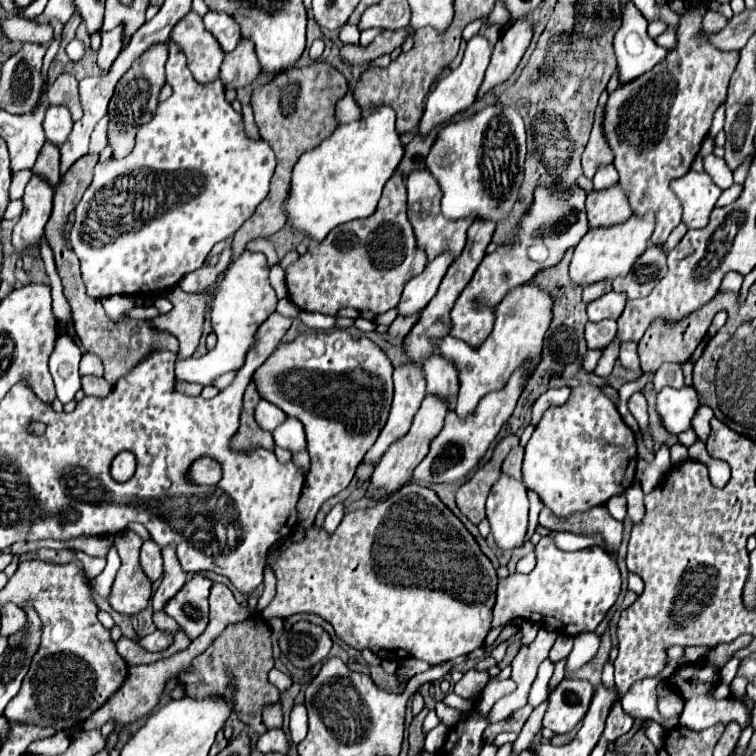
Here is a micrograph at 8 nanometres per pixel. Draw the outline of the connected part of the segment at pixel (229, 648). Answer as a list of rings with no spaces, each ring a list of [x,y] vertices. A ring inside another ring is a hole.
[[[243,620],[227,626],[223,634],[199,656],[187,674],[179,678],[179,682],[187,684],[187,694],[195,698],[209,696],[227,696],[233,700],[233,712],[247,726],[257,732],[265,730],[261,720],[261,708],[265,704],[279,700],[279,690],[269,684],[267,674],[273,668],[273,650],[271,650],[271,632],[265,620]],[[235,682],[235,684],[231,684]]]

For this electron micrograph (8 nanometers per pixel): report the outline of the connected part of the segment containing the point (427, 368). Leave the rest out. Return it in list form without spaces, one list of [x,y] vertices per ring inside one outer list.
[[[443,356],[427,358],[427,362],[423,362],[423,374],[427,380],[427,394],[435,394],[447,402],[449,410],[455,410],[459,390],[455,366],[451,366],[451,362],[447,362]]]

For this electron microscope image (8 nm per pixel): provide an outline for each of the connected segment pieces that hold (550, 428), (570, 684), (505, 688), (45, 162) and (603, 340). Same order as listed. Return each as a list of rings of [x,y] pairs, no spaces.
[[[597,386],[573,388],[563,406],[549,408],[537,424],[529,444],[525,446],[523,478],[527,488],[535,490],[543,504],[559,518],[569,518],[575,512],[587,512],[593,506],[605,504],[611,496],[623,494],[635,480],[637,472],[637,438],[623,422],[615,404]]]
[[[563,678],[549,696],[543,726],[553,730],[555,734],[571,732],[577,726],[577,722],[581,722],[587,714],[591,698],[593,686],[587,680]]]
[[[509,678],[509,680],[501,680],[501,682],[493,682],[493,684],[489,684],[489,686],[485,688],[483,698],[475,704],[475,708],[477,708],[479,712],[483,712],[483,714],[489,712],[491,706],[493,706],[499,698],[511,694],[515,688],[517,688],[517,684],[515,684],[511,678]]]
[[[45,142],[45,146],[39,152],[39,158],[33,166],[33,172],[41,178],[45,178],[51,186],[59,184],[59,148],[51,142]]]
[[[603,320],[603,322],[587,322],[585,326],[585,338],[587,348],[605,348],[615,336],[615,322]]]

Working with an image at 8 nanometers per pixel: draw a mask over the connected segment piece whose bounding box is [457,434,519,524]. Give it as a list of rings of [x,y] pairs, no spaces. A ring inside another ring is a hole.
[[[509,434],[505,436],[497,446],[491,456],[491,460],[479,468],[469,482],[465,482],[459,492],[457,492],[457,506],[459,510],[473,522],[479,524],[486,517],[485,503],[489,490],[501,476],[501,464],[507,458],[507,454],[519,446],[519,436]]]

